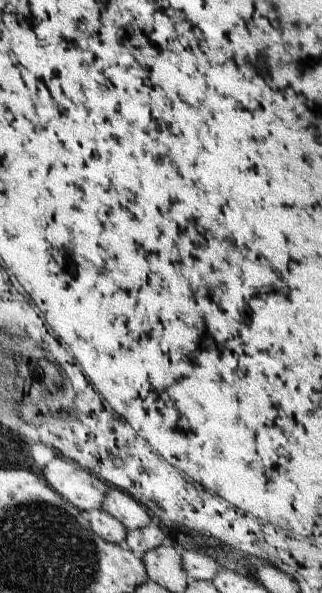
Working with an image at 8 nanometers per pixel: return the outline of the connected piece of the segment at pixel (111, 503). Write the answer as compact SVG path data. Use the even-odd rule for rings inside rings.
M115 487L107 491L102 509L120 520L128 530L141 530L152 523L145 508L139 502L135 502L131 495L127 496L125 492Z

